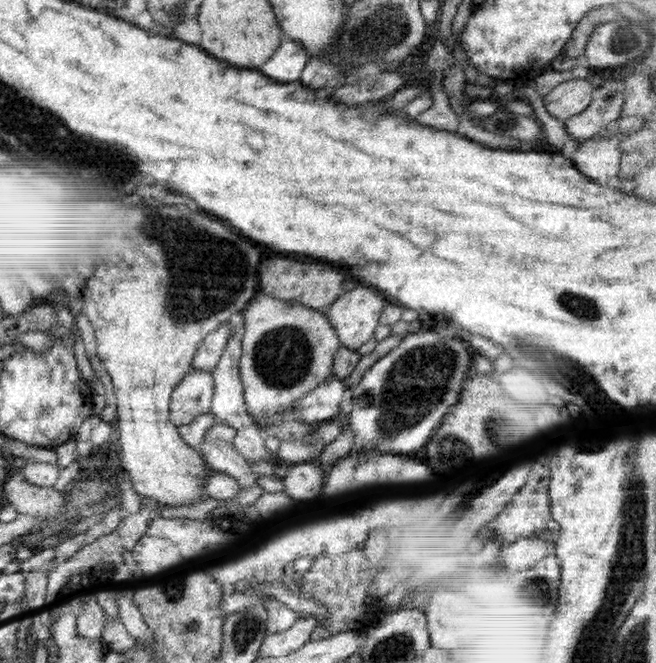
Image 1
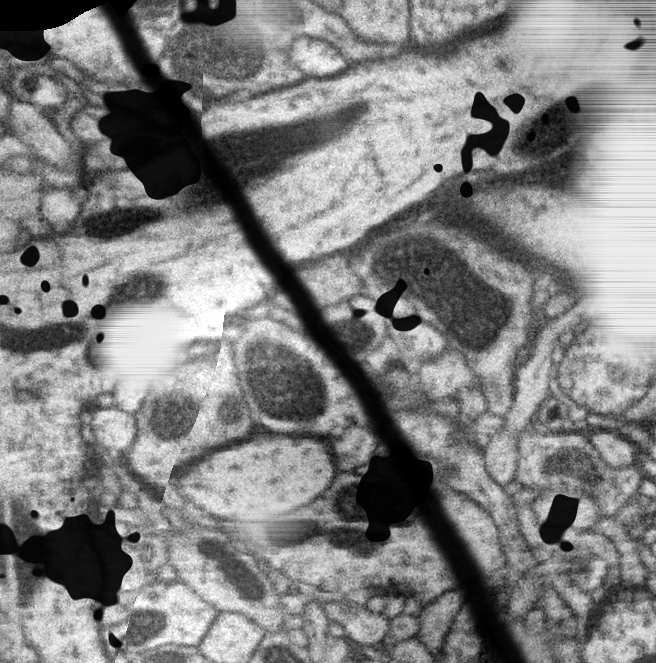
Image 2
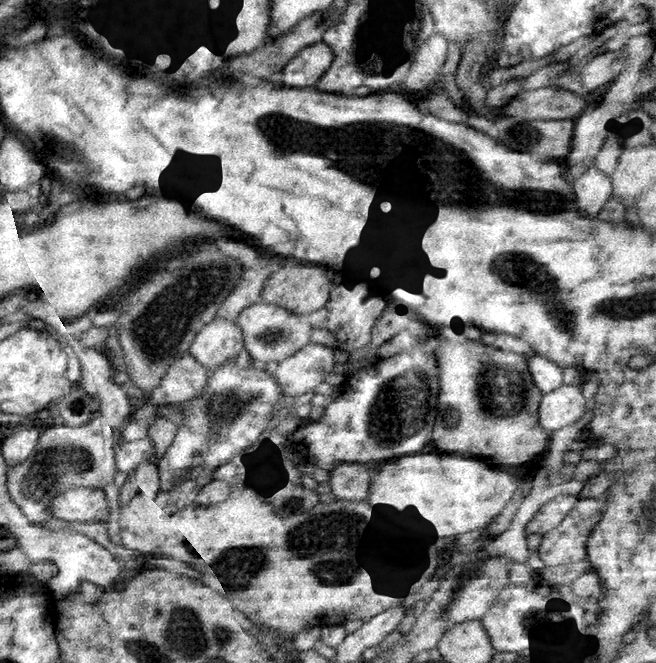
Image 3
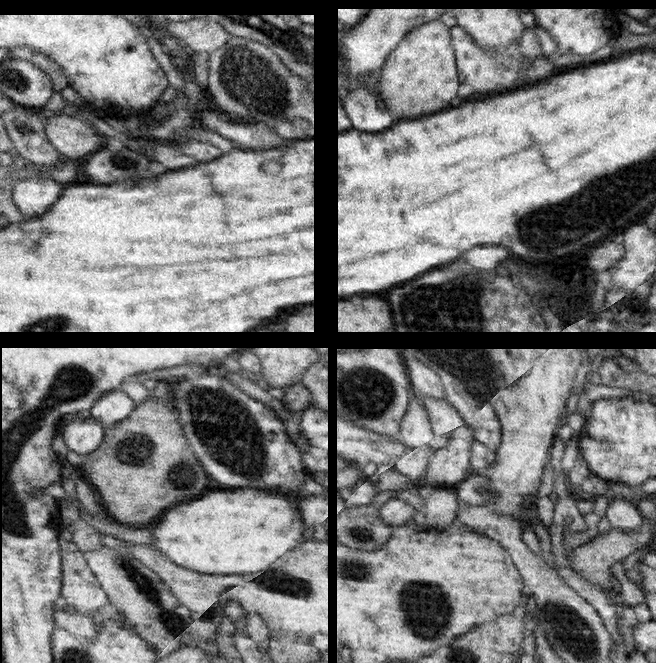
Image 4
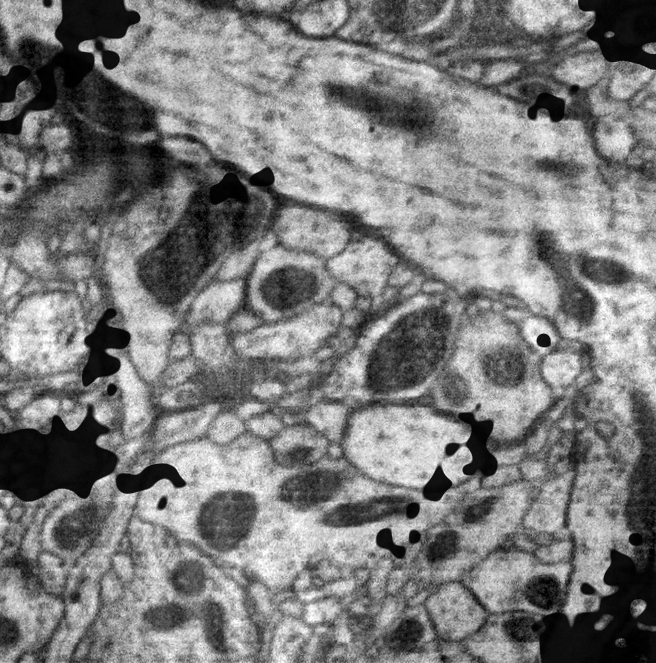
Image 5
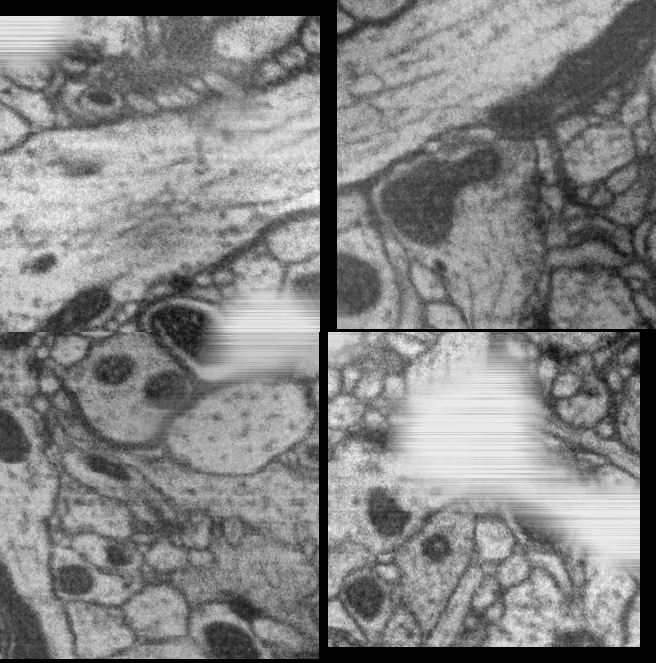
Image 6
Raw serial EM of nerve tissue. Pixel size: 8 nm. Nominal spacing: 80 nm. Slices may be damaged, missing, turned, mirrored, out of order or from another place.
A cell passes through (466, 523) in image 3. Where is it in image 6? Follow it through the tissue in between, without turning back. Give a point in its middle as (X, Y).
(238, 430)

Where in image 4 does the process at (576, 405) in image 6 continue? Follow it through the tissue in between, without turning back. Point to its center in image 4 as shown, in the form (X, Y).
(594, 561)

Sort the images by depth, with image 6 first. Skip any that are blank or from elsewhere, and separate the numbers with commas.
6, 1, 4, 5, 2, 3

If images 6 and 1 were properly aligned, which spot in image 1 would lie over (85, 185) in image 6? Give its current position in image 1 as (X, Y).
(524, 217)

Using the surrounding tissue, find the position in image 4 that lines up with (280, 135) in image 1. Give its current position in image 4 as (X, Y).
(371, 184)

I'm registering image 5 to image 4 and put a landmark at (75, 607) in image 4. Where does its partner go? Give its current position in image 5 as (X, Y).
(547, 537)

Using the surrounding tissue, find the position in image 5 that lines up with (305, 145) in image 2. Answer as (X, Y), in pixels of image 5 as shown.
(334, 100)

